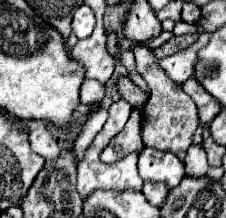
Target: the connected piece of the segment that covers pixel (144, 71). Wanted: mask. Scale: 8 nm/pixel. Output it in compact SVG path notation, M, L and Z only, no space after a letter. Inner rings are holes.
M145 45L133 47L135 55L135 71L145 79L151 95L141 111L141 135L143 143L147 147L155 147L159 151L171 151L179 159L185 159L187 147L193 143L193 133L199 125L199 113L193 99L183 91L183 85L175 83L165 75L165 71L159 67L159 59L153 57L153 49Z

